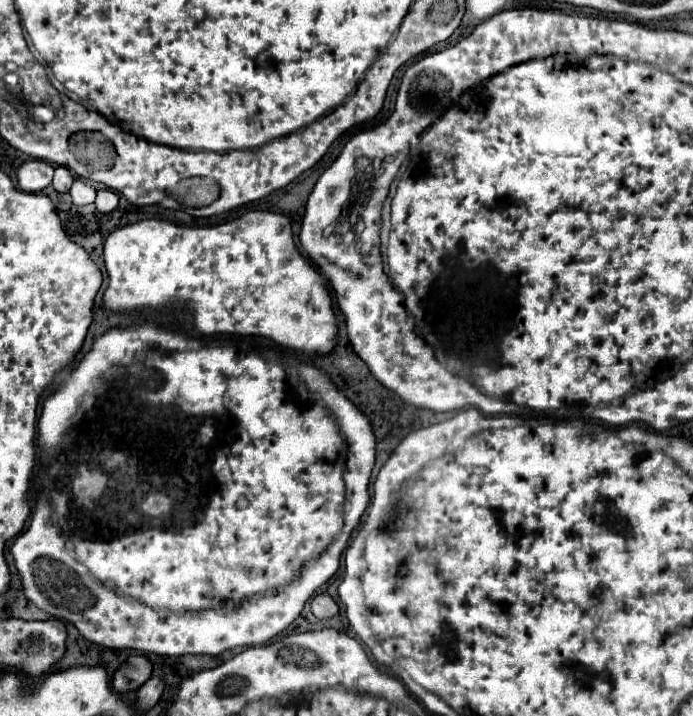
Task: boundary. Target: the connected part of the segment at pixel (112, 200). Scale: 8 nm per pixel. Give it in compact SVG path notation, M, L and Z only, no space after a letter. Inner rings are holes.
M99 189L95 205L101 213L111 213L119 204L119 194L111 189Z

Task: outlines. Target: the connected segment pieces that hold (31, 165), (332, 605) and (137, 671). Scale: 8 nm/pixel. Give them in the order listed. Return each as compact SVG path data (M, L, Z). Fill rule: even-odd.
M27 161L17 169L18 188L29 193L45 189L53 179L53 165L45 161Z
M319 593L311 601L311 611L317 619L325 619L325 617L333 617L339 611L339 607L327 593Z
M131 655L115 671L113 687L119 693L127 693L127 691L141 687L149 677L151 677L151 661L145 655Z

